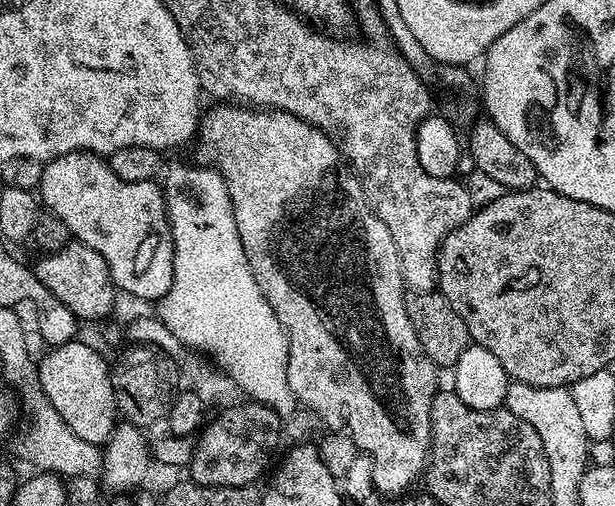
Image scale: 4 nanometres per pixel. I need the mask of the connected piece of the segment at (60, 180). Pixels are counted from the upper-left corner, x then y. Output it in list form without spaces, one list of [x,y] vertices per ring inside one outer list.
[[[73,151],[51,159],[43,169],[40,184],[40,199],[48,206],[49,214],[60,217],[68,225],[71,236],[77,242],[96,249],[108,261],[110,276],[119,292],[127,291],[138,299],[163,299],[172,285],[174,276],[174,242],[170,232],[170,218],[166,216],[166,197],[161,186],[154,181],[120,181],[112,173],[105,158],[92,155],[89,151]]]

